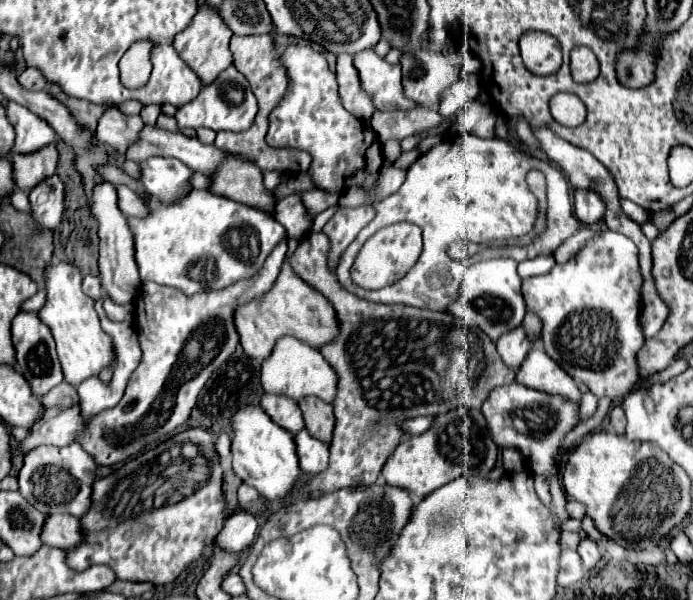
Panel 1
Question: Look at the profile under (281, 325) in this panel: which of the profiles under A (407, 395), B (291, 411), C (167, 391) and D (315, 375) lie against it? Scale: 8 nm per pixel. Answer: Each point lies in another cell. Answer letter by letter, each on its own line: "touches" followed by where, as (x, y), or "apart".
A: touches (315, 290)
B: apart
C: touches (258, 296)
D: touches (291, 336)

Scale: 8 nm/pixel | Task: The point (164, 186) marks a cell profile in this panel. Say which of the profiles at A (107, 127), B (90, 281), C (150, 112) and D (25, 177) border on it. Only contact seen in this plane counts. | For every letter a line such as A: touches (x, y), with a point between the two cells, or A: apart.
A: apart
B: apart
C: apart
D: apart

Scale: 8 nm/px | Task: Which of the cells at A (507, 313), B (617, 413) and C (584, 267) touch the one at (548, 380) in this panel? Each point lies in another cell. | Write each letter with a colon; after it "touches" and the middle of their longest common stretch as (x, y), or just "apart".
A: apart
B: apart
C: touches (559, 365)

